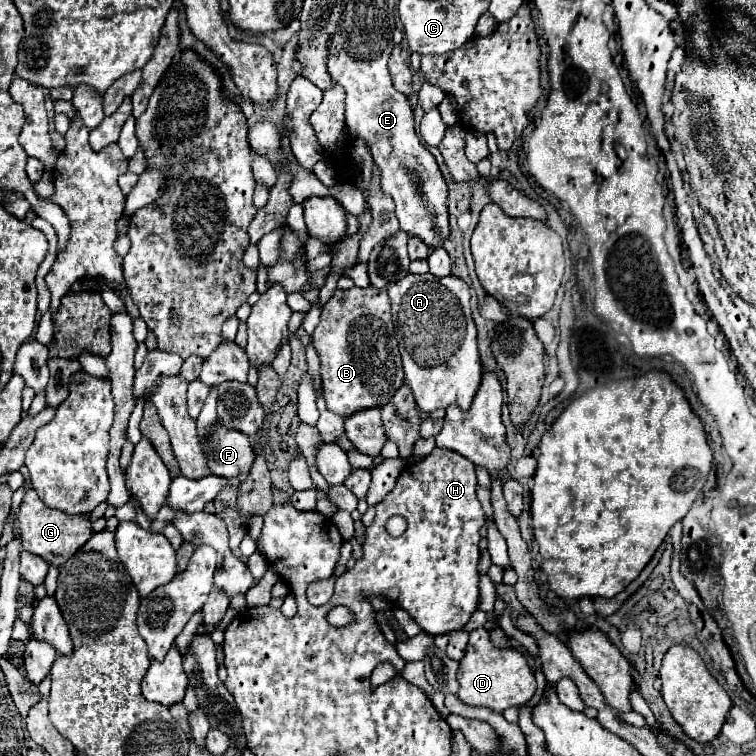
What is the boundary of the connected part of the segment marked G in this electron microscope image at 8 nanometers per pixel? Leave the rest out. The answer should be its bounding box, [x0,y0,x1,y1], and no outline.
[19,488,93,566]

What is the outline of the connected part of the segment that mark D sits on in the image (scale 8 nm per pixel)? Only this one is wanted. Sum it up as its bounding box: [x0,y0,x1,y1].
[457,628,537,712]

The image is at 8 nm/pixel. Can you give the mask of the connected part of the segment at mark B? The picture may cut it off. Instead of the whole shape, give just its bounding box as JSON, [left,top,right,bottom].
[313,288,403,416]

